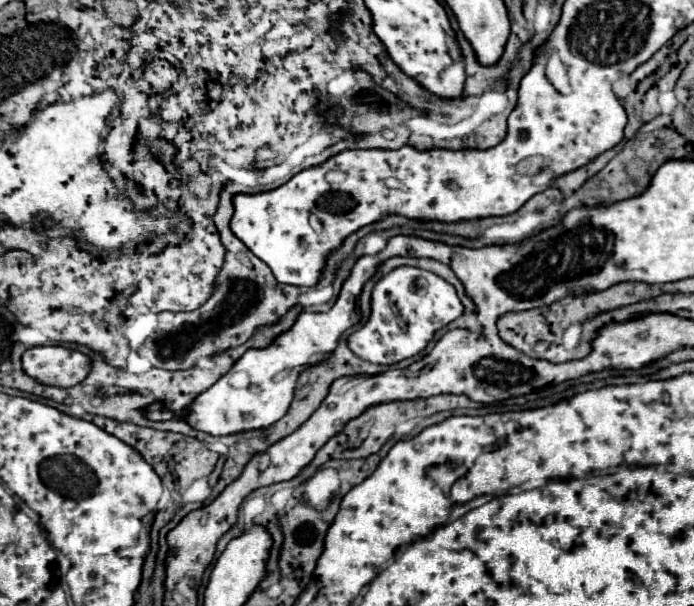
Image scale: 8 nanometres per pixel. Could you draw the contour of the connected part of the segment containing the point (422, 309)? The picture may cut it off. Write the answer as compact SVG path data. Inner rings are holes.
M396 267L384 275L372 289L372 313L366 325L348 337L348 347L364 361L394 365L420 353L434 331L462 315L464 307L450 283L436 273L418 267Z

